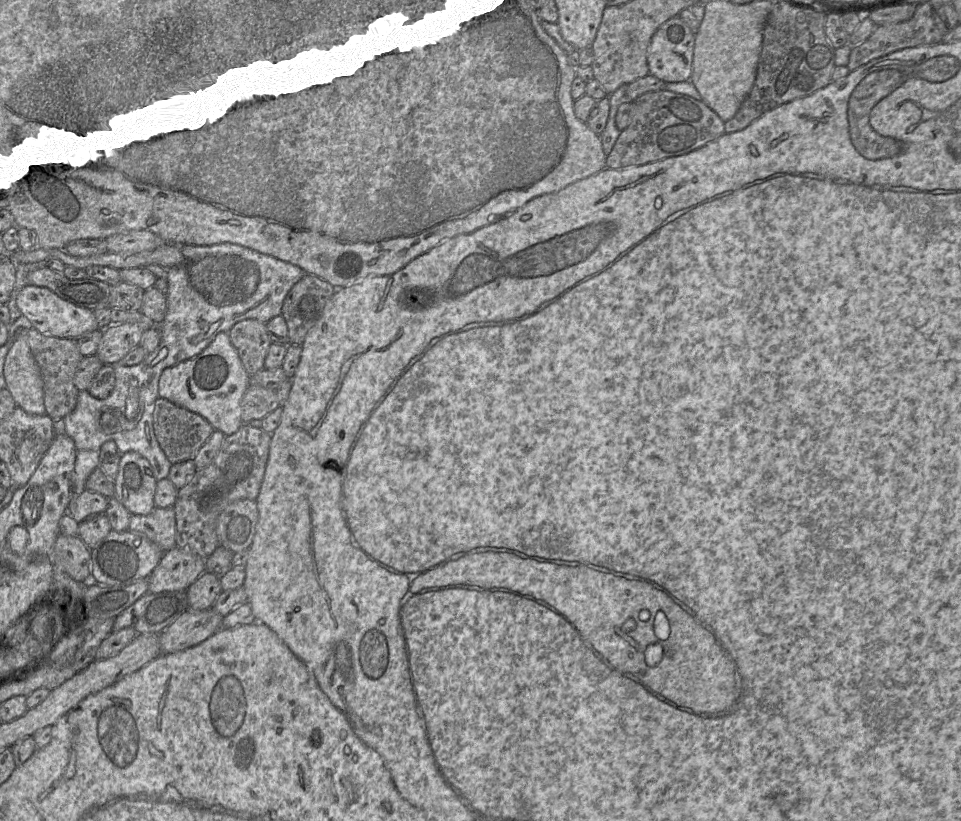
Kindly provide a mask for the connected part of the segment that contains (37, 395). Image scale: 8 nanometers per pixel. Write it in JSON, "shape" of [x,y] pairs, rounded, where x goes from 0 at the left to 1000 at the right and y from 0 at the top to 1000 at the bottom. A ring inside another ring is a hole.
{"shape":[[[24,409],[17,410],[9,425],[3,454],[19,496],[31,504],[48,504],[43,453]]]}

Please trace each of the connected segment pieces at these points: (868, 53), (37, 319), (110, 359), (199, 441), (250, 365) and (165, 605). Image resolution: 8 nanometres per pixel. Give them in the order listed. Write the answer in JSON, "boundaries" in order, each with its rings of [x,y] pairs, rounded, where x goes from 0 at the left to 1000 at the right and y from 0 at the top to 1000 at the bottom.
{"boundaries":[[[[967,1],[961,2],[954,6],[951,18],[946,24],[914,30],[902,49],[888,58],[881,82],[884,86],[889,86],[908,72],[919,69],[934,61],[980,52],[982,43],[972,27],[971,13],[972,10]]],[[[26,347],[17,358],[17,370],[22,382],[32,392],[34,400],[47,408],[79,413],[102,401],[96,378],[66,365],[48,350]]],[[[126,393],[107,401],[99,434],[107,443],[122,443],[137,425],[145,421],[150,401],[142,393]]],[[[164,484],[161,490],[158,509],[161,532],[178,565],[201,560],[207,547],[224,525],[209,505],[169,484]]],[[[255,389],[242,396],[237,407],[260,458],[275,448],[283,418],[276,393],[266,389]]],[[[191,719],[154,720],[119,754],[117,769],[136,764],[144,772],[166,772],[196,741]]]]}

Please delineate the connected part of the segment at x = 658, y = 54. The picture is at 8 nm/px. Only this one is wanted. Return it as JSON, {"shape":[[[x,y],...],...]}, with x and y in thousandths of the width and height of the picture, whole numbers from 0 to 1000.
{"shape":[[[703,18],[680,41],[674,61],[675,90],[692,101],[718,97],[724,40]]]}

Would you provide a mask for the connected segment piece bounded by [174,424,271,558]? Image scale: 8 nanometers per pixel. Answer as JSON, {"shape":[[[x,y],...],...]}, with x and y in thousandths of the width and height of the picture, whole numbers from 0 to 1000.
{"shape":[[[252,516],[242,529],[234,531],[232,540],[221,563],[206,571],[201,582],[189,594],[185,596],[181,614],[183,629],[183,665],[216,680],[229,664],[225,648],[226,631],[239,613],[252,609],[266,609],[275,581],[280,554],[282,529],[273,521]]]}

